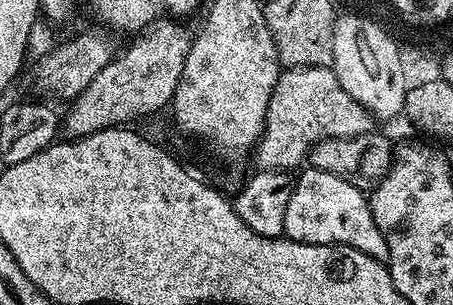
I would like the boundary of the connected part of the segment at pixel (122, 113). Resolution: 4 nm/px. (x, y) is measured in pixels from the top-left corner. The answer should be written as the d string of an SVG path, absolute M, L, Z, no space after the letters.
M160 17L143 28L138 37L132 38L135 40L132 41L131 47L125 48L124 51L122 48L115 58L109 61L109 65L105 65L105 69L101 69L101 73L97 73L97 77L89 81L87 88L76 99L70 100L68 107L71 108L68 109L67 115L65 111L61 119L62 134L71 139L83 139L110 127L132 124L130 122L133 119L141 115L151 115L162 107L164 110L175 96L177 81L181 81L181 69L185 69L185 57L189 53L193 38L192 32L187 32L179 23L182 22L171 17Z

